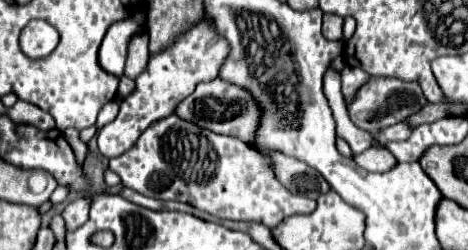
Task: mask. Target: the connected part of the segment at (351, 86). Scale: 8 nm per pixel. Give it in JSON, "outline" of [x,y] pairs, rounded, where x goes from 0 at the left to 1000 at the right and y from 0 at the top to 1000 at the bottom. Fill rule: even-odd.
{"outline":[[[737,264],[733,288],[729,288],[729,312],[733,312],[733,344],[729,344],[729,368],[733,368],[733,392],[737,392],[737,416],[746,424],[759,392],[759,376],[767,368],[767,352],[776,336],[788,328],[788,296],[776,280],[776,272],[750,272],[750,264]]]}

